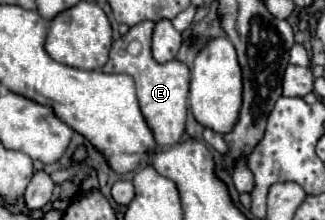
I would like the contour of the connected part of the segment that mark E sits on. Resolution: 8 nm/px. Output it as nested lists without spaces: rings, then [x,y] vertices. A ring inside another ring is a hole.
[[[145,20],[145,22],[139,22],[139,24],[131,26],[125,36],[121,36],[119,40],[113,42],[111,52],[109,52],[109,60],[101,70],[107,72],[107,74],[129,74],[129,76],[133,76],[139,106],[141,106],[141,114],[143,114],[147,126],[151,128],[151,132],[155,136],[155,144],[159,148],[167,148],[167,146],[177,144],[181,140],[183,132],[185,132],[189,68],[179,60],[171,60],[171,62],[165,62],[165,64],[157,64],[153,60],[151,40],[154,26],[155,22],[151,20]],[[133,40],[137,40],[141,44],[141,52],[137,56],[127,52],[127,46]]]

